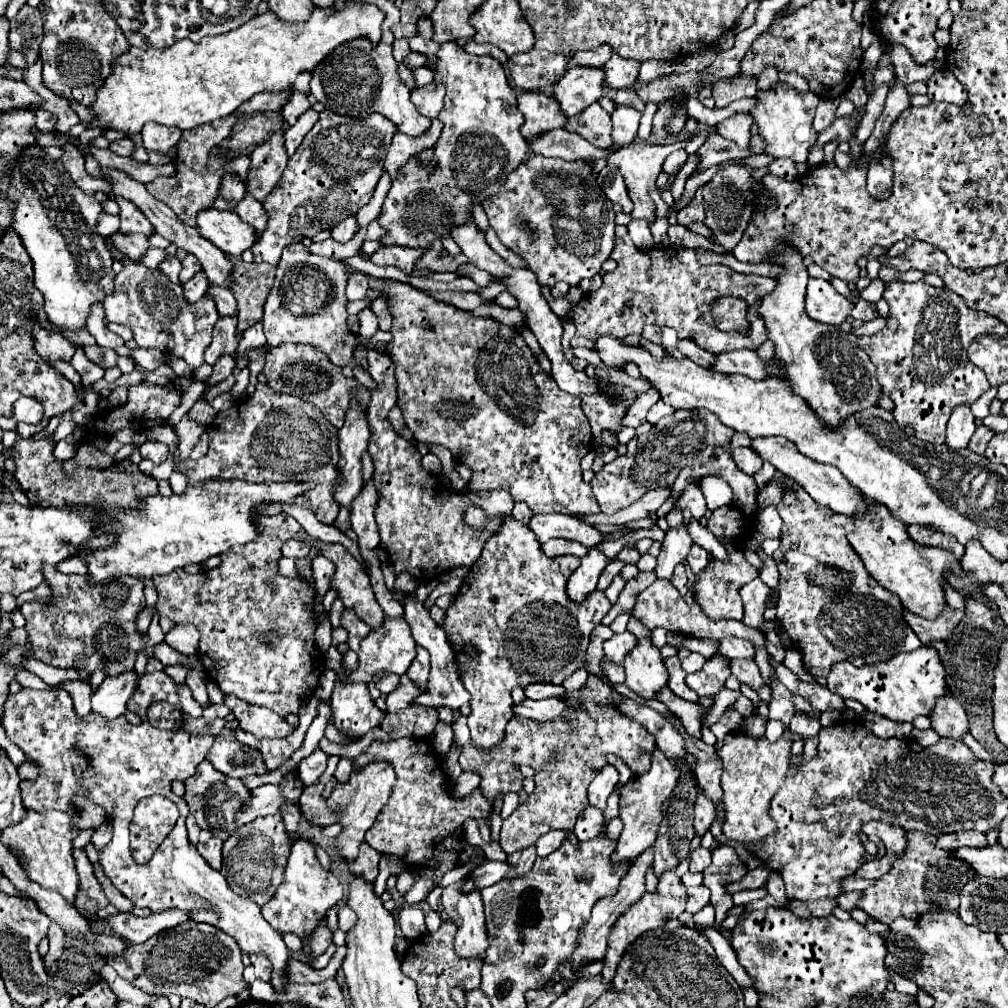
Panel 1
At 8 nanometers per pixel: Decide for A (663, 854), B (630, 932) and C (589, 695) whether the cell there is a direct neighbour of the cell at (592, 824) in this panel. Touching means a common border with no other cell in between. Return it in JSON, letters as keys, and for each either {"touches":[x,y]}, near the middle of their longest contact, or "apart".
{"A":"apart","B":"apart","C":{"touches":[578,816]}}

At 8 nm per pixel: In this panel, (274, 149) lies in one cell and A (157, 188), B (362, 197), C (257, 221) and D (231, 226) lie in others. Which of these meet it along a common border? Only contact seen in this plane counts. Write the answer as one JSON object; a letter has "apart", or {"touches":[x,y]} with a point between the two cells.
{"A":{"touches":[249,167]},"B":{"touches":[278,181]},"C":{"touches":[255,197]},"D":"apart"}

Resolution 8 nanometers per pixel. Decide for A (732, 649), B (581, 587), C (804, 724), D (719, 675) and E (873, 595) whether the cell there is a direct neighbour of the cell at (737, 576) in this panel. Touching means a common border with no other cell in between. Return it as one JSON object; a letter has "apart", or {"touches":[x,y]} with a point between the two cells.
{"A":"apart","B":"apart","C":"apart","D":"apart","E":"apart"}

